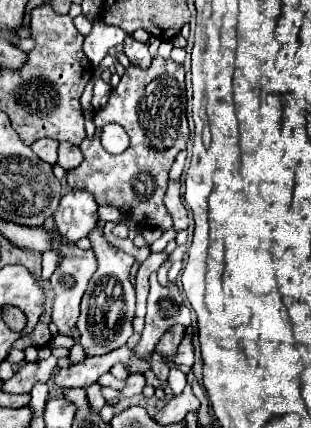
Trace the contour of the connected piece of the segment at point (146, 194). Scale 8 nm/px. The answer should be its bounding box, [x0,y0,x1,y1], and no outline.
[66,56,190,230]

